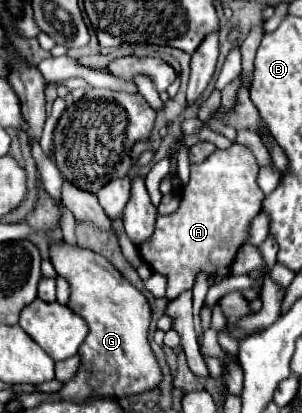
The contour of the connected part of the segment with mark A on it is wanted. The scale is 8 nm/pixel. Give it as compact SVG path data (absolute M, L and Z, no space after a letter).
M232 144L228 150L214 150L204 162L190 166L190 180L186 186L182 186L178 210L168 216L158 214L154 234L138 246L140 258L152 268L152 272L166 276L168 300L180 296L184 290L192 290L196 276L200 272L208 276L210 286L218 284L220 280L232 274L232 262L236 258L236 252L240 250L240 246L248 242L250 222L262 210L264 192L260 190L256 178L258 178L258 164L254 164L254 156L250 156L250 150L242 148L240 144Z

